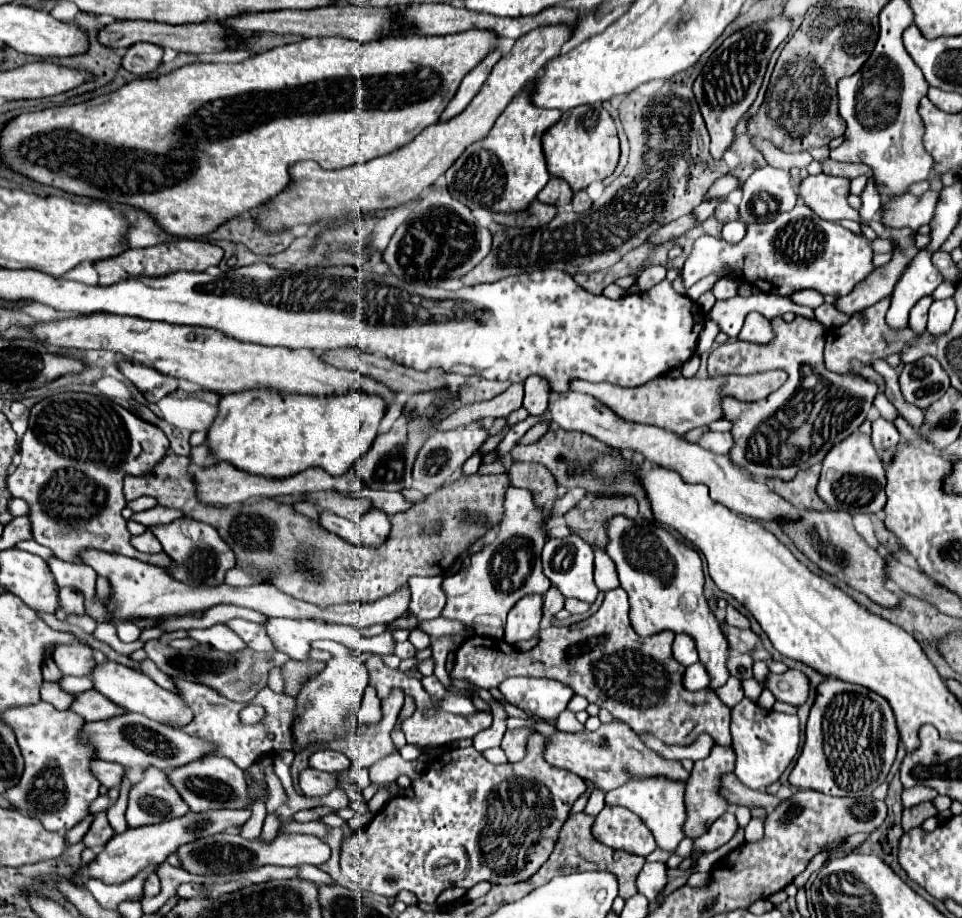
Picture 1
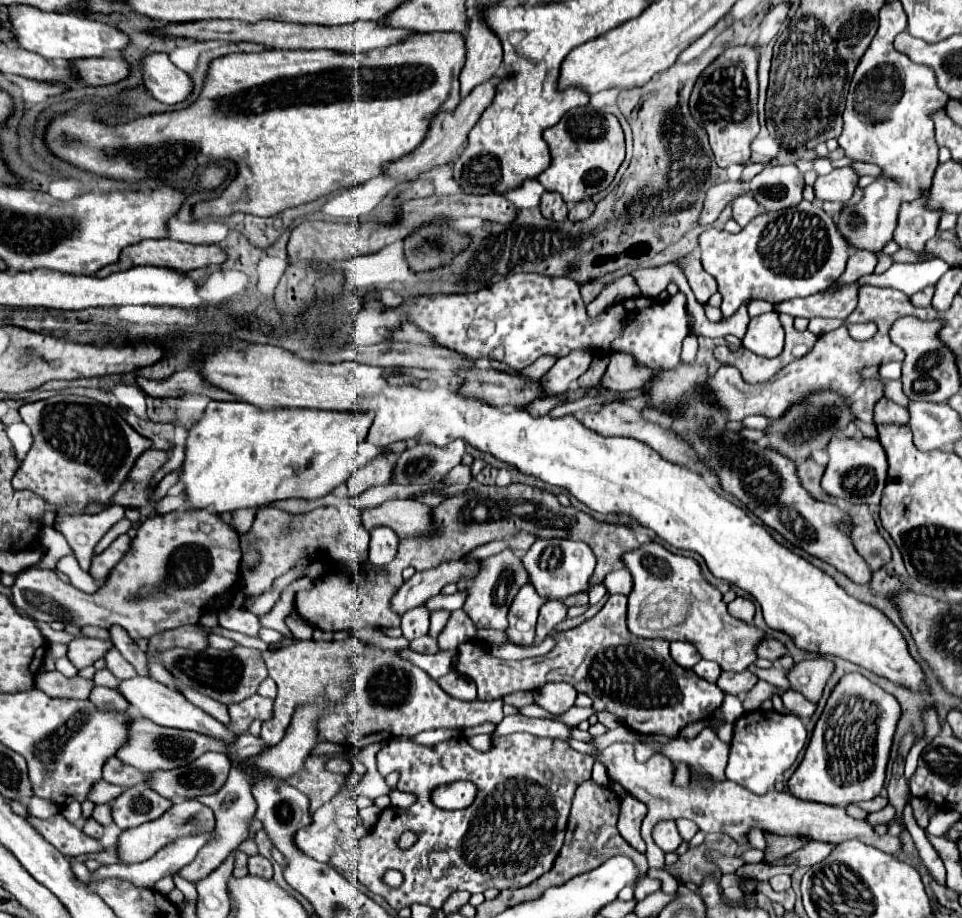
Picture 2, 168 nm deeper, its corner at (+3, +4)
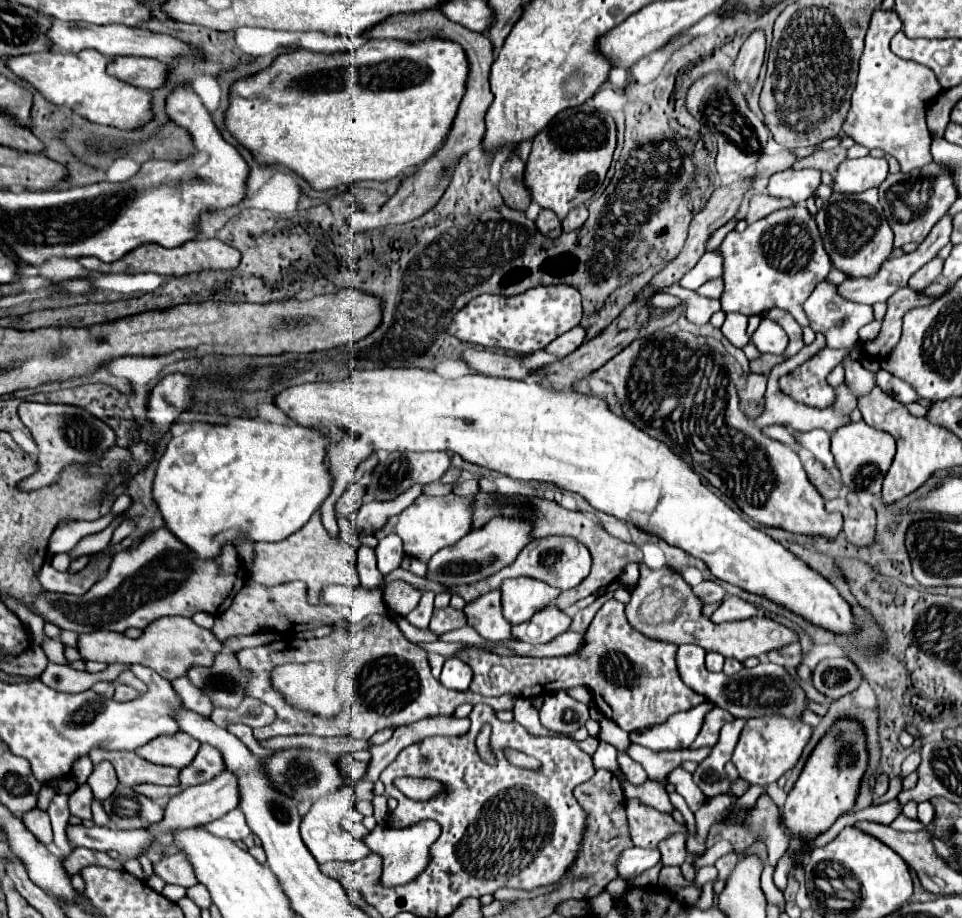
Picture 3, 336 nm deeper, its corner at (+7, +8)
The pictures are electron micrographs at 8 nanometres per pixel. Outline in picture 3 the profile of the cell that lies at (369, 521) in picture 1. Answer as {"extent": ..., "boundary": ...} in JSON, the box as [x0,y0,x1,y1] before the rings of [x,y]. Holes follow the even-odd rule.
{"extent":[374,534,404,574],"boundary":[[[388,534],[382,540],[378,540],[378,546],[374,550],[376,550],[376,558],[378,558],[378,570],[382,574],[396,570],[402,562],[402,556],[404,556],[402,542],[396,534]]]}

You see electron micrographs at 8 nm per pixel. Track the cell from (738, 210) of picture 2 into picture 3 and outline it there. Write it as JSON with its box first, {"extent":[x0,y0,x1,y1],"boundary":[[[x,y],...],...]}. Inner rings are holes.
{"extent":[746,196,790,224],"boundary":[[[752,196],[750,204],[748,204],[748,214],[746,214],[746,222],[752,224],[768,214],[772,214],[774,210],[780,210],[784,206],[790,206],[788,200],[784,198],[772,198],[772,196]]]}

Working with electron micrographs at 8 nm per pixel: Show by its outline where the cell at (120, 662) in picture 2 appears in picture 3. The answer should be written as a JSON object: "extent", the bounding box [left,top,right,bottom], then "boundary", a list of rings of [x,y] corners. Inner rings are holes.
{"extent":[116,670,146,692],"boundary":[[[124,670],[120,676],[118,676],[118,680],[116,682],[120,682],[120,684],[126,684],[126,686],[132,686],[132,688],[136,688],[138,692],[146,692],[146,686],[144,686],[144,682],[142,680],[138,680],[130,670]]]}

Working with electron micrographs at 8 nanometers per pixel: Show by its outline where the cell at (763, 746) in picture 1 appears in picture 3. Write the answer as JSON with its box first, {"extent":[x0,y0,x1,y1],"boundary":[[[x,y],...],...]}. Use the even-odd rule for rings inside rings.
{"extent":[732,716,812,786],"boundary":[[[782,716],[750,718],[736,742],[732,764],[736,766],[738,776],[742,780],[750,784],[758,784],[758,786],[770,786],[782,774],[794,768],[806,742],[810,740],[810,734],[812,734],[812,728],[804,724],[802,720],[792,720],[792,718],[782,718]]]}

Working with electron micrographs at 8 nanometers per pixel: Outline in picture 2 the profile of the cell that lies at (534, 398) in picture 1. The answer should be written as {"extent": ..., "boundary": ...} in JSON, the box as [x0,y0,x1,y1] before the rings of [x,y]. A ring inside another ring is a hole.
{"extent":[542,350,594,396],"boundary":[[[572,350],[570,354],[558,358],[554,368],[542,376],[546,384],[546,396],[566,392],[578,380],[578,376],[584,374],[584,370],[588,370],[592,358],[594,354],[590,350]]]}

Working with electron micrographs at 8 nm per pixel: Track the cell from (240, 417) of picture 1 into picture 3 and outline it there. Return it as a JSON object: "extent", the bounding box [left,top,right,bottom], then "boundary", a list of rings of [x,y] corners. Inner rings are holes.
{"extent":[154,418,342,558],"boundary":[[[228,418],[226,422],[222,424],[208,424],[208,422],[202,422],[202,420],[196,420],[190,424],[190,428],[180,434],[180,436],[174,436],[170,442],[168,442],[168,448],[164,452],[164,456],[160,458],[160,464],[158,464],[158,470],[156,470],[156,478],[154,478],[154,500],[158,504],[158,510],[162,512],[162,518],[166,522],[166,526],[184,542],[188,544],[200,558],[214,558],[218,552],[220,552],[220,546],[230,542],[234,544],[234,540],[242,534],[246,534],[250,540],[256,540],[256,542],[280,542],[284,538],[288,538],[290,534],[294,534],[296,530],[300,530],[308,520],[310,516],[314,514],[316,508],[320,508],[320,504],[326,500],[326,496],[330,494],[332,490],[332,472],[330,472],[330,466],[326,464],[326,448],[330,442],[336,442],[342,438],[342,428],[338,430],[332,430],[330,434],[324,434],[316,428],[310,428],[310,426],[302,426],[302,424],[274,424],[274,422],[266,422],[266,420],[260,420],[260,418]]]}

